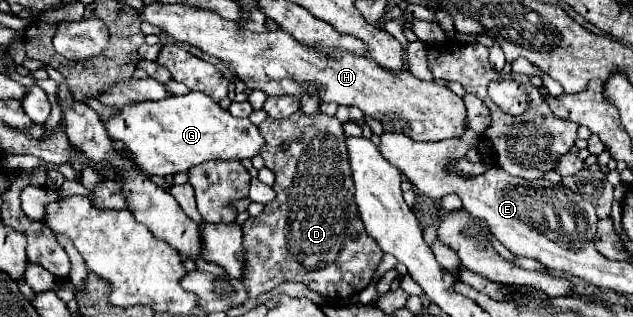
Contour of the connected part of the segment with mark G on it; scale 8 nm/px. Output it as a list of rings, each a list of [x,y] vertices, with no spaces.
[[[203,92],[127,104],[117,108],[109,118],[101,118],[101,122],[105,124],[109,138],[123,144],[129,158],[149,176],[187,172],[191,166],[207,160],[253,158],[263,148],[263,136],[249,118],[233,118]]]

